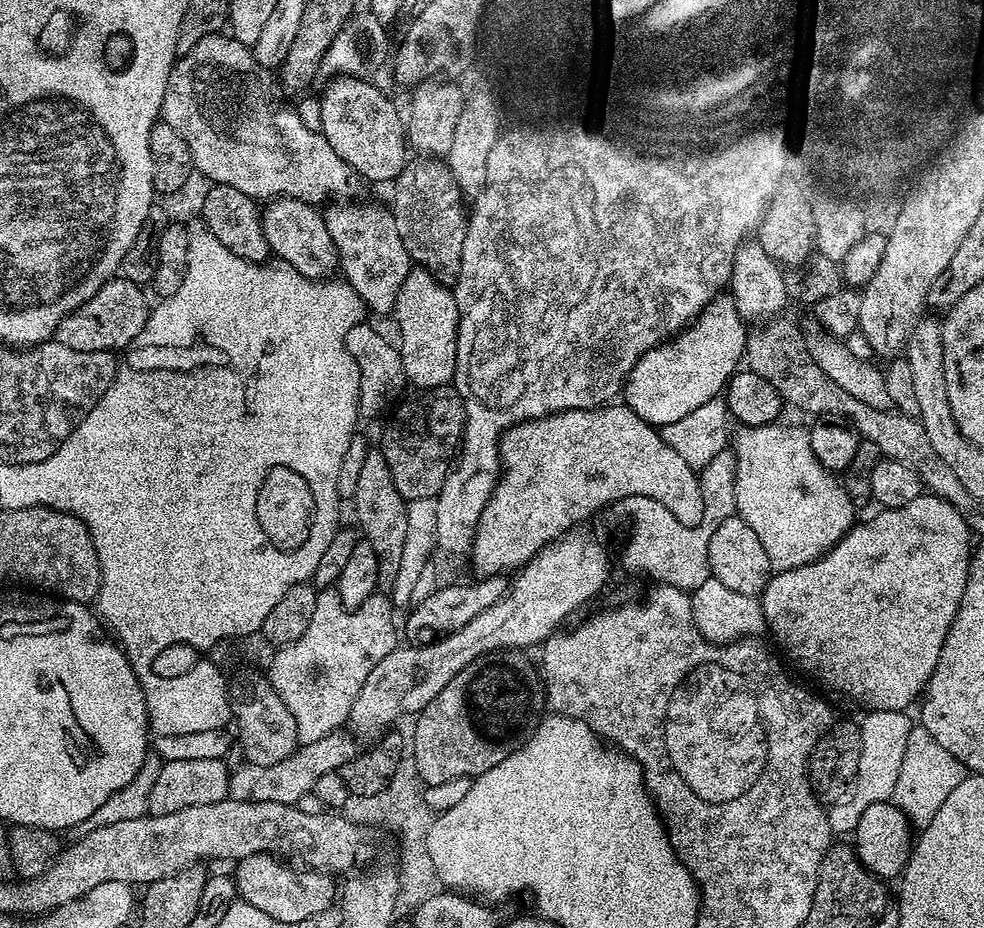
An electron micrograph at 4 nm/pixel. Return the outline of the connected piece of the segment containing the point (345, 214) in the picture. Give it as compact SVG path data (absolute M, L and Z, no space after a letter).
M348 202L333 203L323 213L326 229L336 247L339 271L344 271L341 272L343 279L356 291L369 313L384 316L388 312L389 315L396 307L398 290L402 290L402 282L406 282L414 265L408 258L406 246L402 246L402 238L398 238L398 226L391 211L385 205L383 208L380 204L344 203Z

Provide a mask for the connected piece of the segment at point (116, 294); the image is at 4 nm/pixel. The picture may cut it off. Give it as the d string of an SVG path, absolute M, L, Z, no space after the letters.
M113 278L104 283L78 310L74 310L64 320L59 320L54 329L55 343L70 346L70 350L82 352L119 353L127 349L138 338L146 326L150 303L144 297L145 289L129 280Z

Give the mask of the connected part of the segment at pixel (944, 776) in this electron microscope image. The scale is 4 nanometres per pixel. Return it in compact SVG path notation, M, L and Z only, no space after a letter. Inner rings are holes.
M915 725L907 739L906 751L902 758L895 794L895 803L908 816L909 821L918 828L923 828L933 820L934 814L946 797L964 780L968 772L966 766L956 756L950 754L923 725Z

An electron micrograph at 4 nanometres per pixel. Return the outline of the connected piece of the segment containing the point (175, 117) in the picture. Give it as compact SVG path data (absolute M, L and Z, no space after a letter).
M228 34L207 36L173 64L160 115L163 123L174 126L186 142L193 169L212 180L208 182L213 185L225 184L257 202L286 198L324 206L333 198L347 197L344 195L354 181L352 169L338 158L338 154L334 154L334 146L326 142L323 132L303 125L295 107L276 104L275 87L273 73L255 60L249 45L232 39Z

